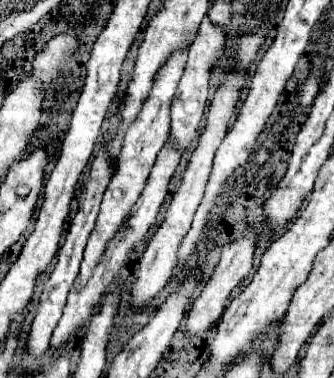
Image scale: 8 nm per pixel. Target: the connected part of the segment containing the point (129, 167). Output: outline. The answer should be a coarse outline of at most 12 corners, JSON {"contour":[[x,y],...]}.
{"contour":[[177,50],[125,132],[85,248],[79,284],[139,198],[169,136],[171,100],[187,64]]}

